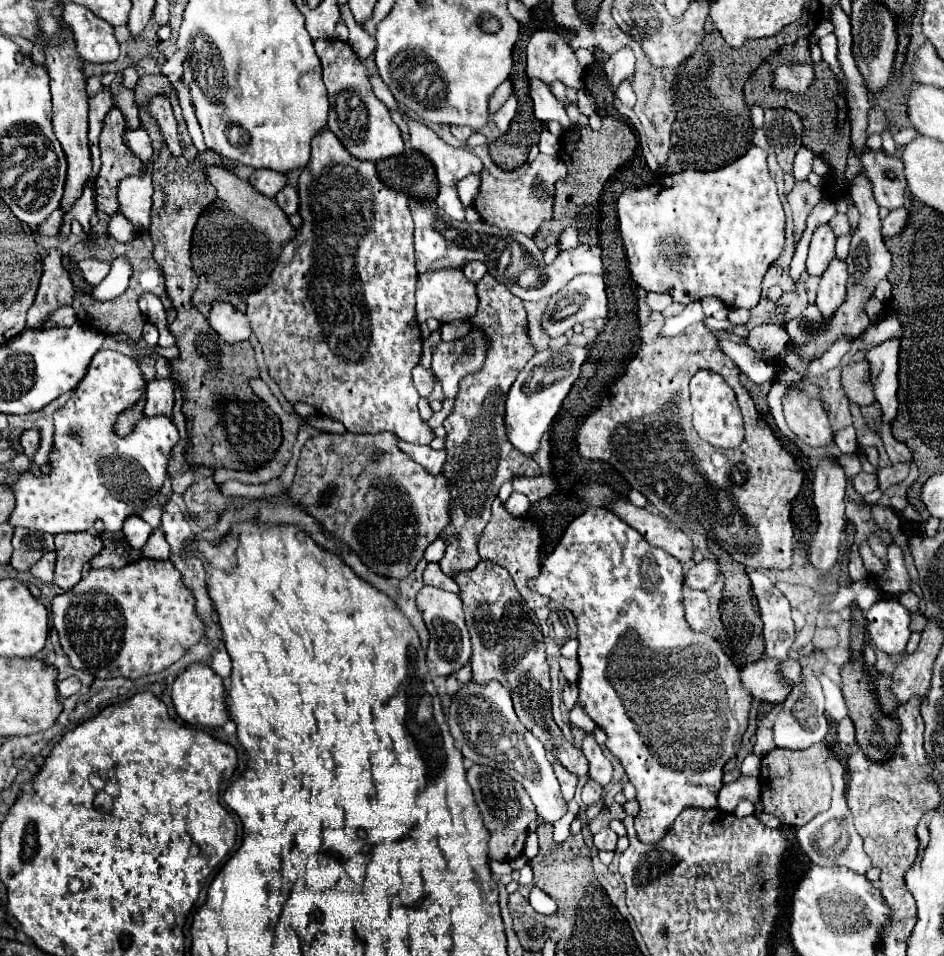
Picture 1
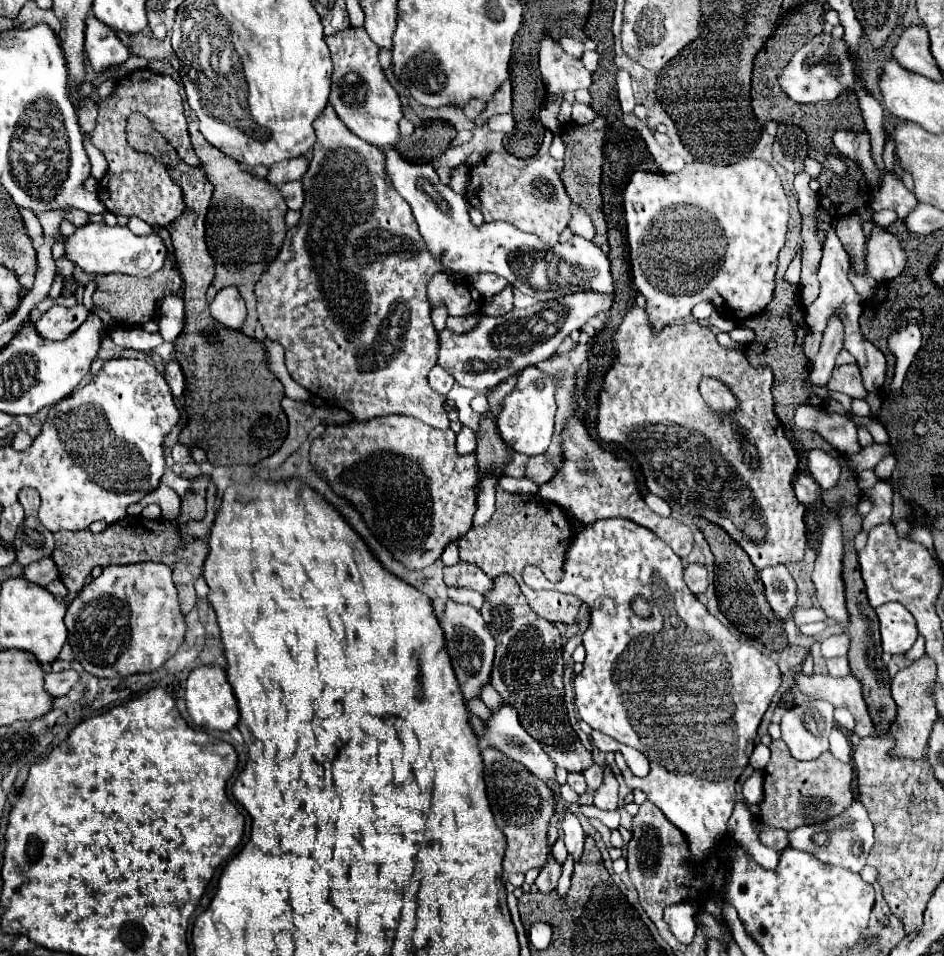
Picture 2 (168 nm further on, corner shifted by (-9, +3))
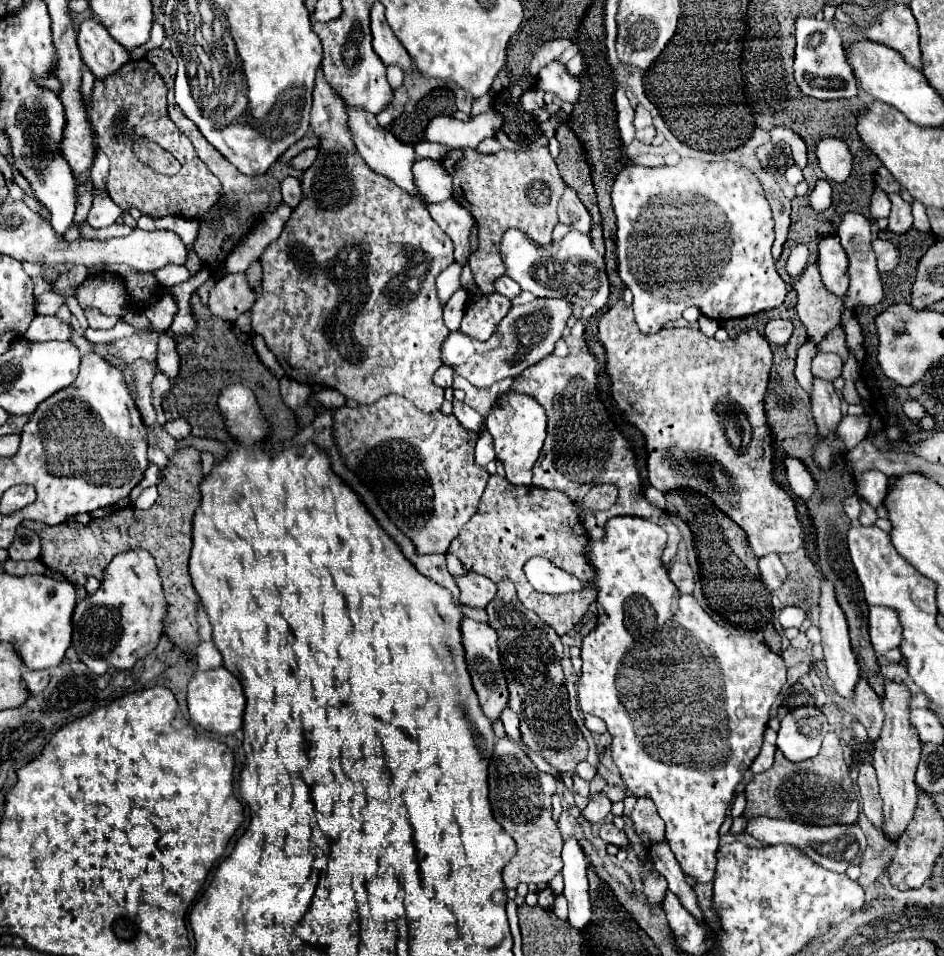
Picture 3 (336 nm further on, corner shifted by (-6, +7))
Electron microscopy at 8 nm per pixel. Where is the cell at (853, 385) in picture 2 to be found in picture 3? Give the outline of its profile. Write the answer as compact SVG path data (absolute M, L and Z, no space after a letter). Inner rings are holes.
M818 351L818 357L812 359L812 375L834 381L842 373L842 359L836 353L822 353Z

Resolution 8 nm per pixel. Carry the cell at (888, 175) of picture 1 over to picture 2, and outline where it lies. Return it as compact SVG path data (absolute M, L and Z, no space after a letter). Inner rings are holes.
M885 171L883 177L883 185L879 187L877 193L873 193L873 201L871 201L871 209L873 211L881 211L881 209L893 209L899 219L907 217L907 213L911 209L915 209L917 205L917 197L913 191L909 191L903 181L899 179L897 173Z

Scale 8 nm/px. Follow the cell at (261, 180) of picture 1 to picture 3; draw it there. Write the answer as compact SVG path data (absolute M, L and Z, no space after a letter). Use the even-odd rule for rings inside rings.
M316 147L304 149L302 153L298 153L298 155L292 159L292 167L294 167L294 169L300 169L300 171L306 171L306 169L316 161L316 155L318 155L318 149L316 149Z

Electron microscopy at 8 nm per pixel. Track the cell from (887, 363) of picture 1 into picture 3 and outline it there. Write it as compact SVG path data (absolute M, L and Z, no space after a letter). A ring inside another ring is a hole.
M830 235L820 241L818 269L824 285L838 297L848 291L848 257L840 245L840 239Z

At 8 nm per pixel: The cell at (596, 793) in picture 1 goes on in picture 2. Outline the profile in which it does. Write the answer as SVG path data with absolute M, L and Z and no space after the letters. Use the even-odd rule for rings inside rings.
M591 765L585 773L585 779L587 779L587 785L589 785L589 789L599 789L599 785L601 785L601 781L603 781L603 769L601 769L601 765Z

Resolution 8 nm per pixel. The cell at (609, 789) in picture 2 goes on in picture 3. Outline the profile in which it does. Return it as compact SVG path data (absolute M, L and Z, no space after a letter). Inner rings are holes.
M592 795L590 801L588 801L588 805L584 807L582 815L590 823L600 823L610 813L610 807L612 807L612 803L610 803L610 799L606 795Z

